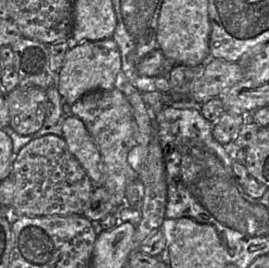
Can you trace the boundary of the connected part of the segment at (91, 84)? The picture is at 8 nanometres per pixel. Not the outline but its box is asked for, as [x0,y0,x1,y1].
[57,38,121,104]

